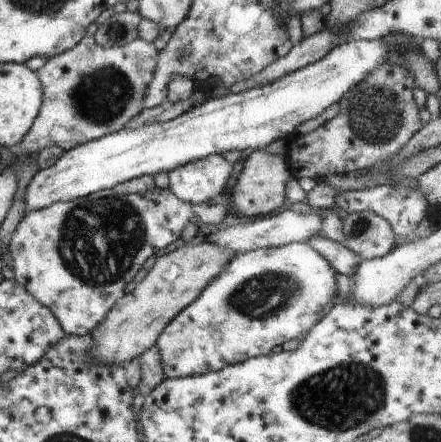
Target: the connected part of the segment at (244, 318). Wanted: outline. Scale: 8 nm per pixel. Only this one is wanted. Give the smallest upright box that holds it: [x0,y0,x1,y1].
[158,242,342,378]

